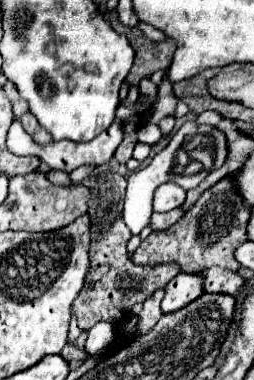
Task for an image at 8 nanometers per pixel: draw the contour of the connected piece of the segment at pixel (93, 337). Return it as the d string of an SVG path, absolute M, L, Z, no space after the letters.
M100 321L88 332L88 340L84 344L84 350L88 356L96 354L98 350L106 348L116 340L117 330L114 324L106 321Z

